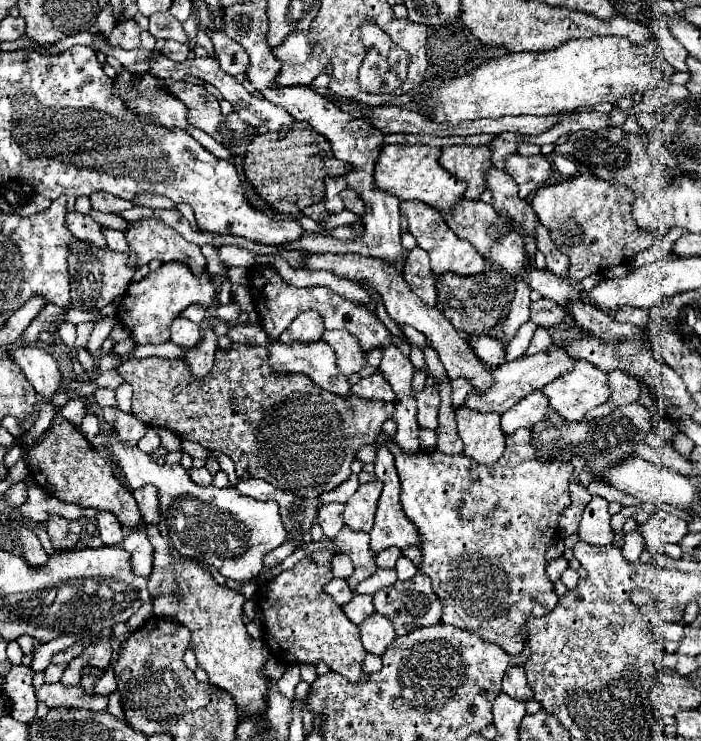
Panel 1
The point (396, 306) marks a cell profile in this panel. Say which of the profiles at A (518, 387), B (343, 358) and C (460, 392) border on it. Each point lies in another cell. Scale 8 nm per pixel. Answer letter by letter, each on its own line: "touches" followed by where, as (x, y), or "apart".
A: touches (486, 387)
B: apart
C: touches (466, 378)

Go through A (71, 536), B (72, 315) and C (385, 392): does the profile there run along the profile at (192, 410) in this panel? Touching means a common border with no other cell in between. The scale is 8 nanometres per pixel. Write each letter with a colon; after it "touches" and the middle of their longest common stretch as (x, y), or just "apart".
A: apart
B: apart
C: touches (370, 399)

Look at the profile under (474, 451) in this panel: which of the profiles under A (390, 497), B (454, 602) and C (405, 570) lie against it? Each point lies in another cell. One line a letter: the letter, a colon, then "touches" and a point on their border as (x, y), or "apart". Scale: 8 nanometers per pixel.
A: apart
B: touches (487, 464)
C: apart

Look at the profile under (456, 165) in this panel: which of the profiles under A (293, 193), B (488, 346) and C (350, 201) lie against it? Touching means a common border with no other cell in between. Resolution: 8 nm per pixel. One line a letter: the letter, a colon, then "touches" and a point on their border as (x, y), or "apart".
A: apart
B: apart
C: apart

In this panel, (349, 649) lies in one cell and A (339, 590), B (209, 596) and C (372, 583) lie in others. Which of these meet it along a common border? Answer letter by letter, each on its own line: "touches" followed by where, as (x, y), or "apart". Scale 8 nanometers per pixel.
A: touches (329, 594)
B: touches (268, 646)
C: apart

